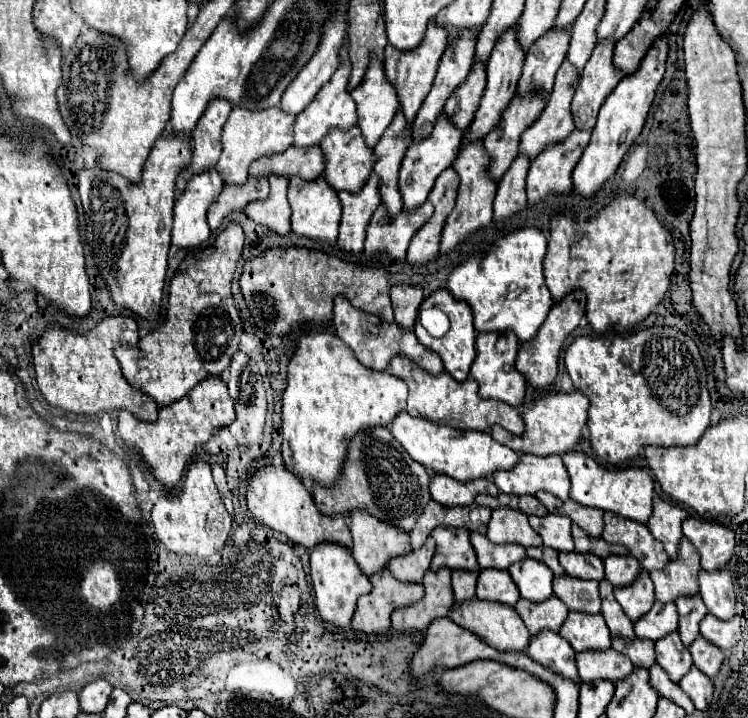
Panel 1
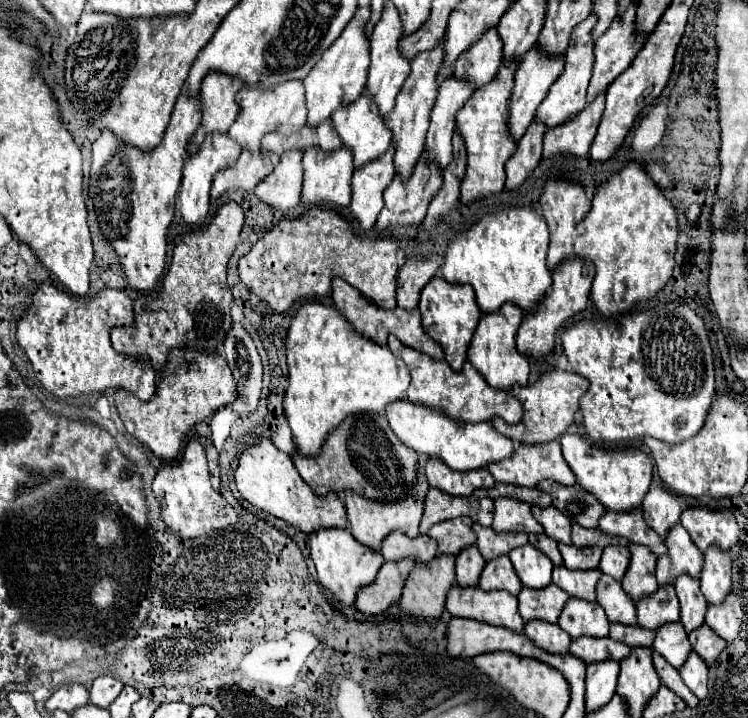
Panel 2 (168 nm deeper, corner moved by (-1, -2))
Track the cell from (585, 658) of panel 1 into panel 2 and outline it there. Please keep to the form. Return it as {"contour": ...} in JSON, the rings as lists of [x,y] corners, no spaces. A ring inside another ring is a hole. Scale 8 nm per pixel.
{"contour":[[[579,637],[571,641],[569,653],[577,659],[581,659],[585,665],[601,663],[601,661],[621,661],[629,657],[631,649],[619,641],[613,641],[611,637],[605,639],[593,639],[593,637]]]}

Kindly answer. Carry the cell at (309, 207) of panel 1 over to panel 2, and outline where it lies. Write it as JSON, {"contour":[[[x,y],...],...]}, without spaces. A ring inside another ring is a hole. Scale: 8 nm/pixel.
{"contour":[[[309,149],[303,155],[303,189],[301,201],[309,207],[329,205],[329,207],[349,207],[351,201],[351,175],[353,175],[353,157],[347,149],[337,149],[329,157],[321,151]]]}

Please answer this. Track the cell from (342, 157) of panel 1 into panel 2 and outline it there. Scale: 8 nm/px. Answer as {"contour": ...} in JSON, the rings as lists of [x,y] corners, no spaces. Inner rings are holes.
{"contour":[[[363,93],[363,97],[353,101],[353,105],[345,105],[345,109],[343,107],[337,109],[337,113],[333,113],[331,121],[333,121],[333,131],[341,139],[341,145],[353,153],[355,169],[361,169],[365,163],[375,161],[391,145],[389,129],[385,127],[381,115],[377,113],[377,105],[373,105],[373,101],[369,101],[369,97],[365,93]]]}

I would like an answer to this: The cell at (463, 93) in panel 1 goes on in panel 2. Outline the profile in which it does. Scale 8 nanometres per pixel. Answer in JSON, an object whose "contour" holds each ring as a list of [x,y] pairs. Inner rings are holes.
{"contour":[[[489,29],[481,41],[477,41],[465,55],[459,57],[455,63],[453,77],[457,81],[465,81],[479,89],[479,85],[487,85],[493,81],[499,65],[501,65],[501,39],[497,37],[495,29]]]}

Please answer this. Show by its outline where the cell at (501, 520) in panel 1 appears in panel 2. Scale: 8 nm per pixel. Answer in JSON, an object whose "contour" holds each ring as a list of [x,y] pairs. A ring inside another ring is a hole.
{"contour":[[[511,497],[495,501],[495,519],[491,527],[497,533],[543,533],[543,527],[531,515],[531,507]]]}

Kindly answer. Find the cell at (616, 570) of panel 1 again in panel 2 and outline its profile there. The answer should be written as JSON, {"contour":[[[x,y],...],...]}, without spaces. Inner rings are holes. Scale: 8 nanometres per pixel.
{"contour":[[[605,547],[599,569],[601,573],[611,575],[613,579],[621,581],[629,569],[629,561],[631,561],[631,553],[627,547]]]}

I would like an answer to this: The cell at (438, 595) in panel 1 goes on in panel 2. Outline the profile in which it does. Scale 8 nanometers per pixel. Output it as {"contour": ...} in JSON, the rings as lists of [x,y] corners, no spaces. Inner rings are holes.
{"contour":[[[441,555],[441,557],[435,557],[427,565],[415,565],[413,573],[409,575],[409,581],[405,583],[399,607],[403,613],[415,619],[439,619],[441,613],[445,611],[445,599],[453,585],[455,585],[455,557],[453,555]]]}

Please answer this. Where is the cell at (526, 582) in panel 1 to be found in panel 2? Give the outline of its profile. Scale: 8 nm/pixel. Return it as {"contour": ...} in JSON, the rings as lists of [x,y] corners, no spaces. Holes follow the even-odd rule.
{"contour":[[[531,545],[517,547],[509,553],[509,559],[511,559],[523,587],[543,589],[551,583],[553,563],[549,561],[549,557],[545,557],[535,547],[531,547]]]}

